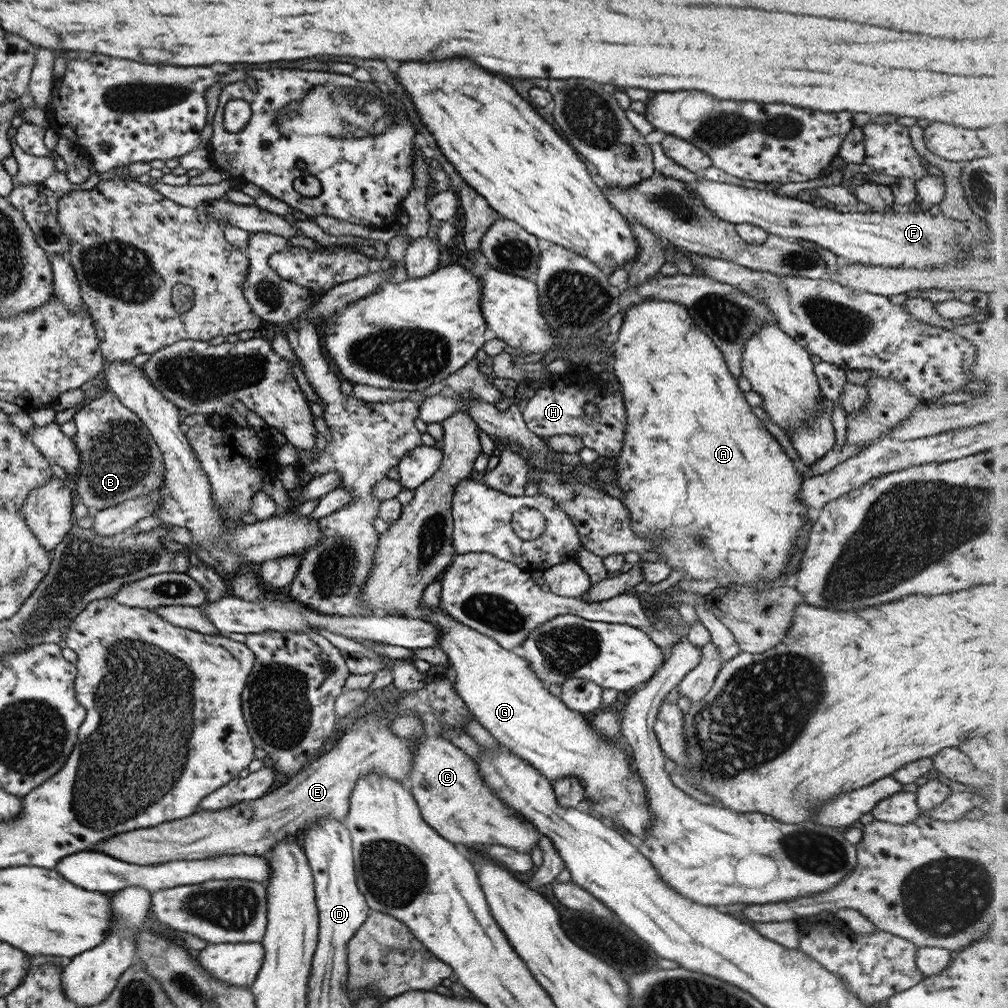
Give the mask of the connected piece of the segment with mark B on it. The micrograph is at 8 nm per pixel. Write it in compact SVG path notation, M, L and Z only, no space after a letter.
M103 390L93 398L87 399L73 416L72 422L75 426L75 434L71 439L79 455L78 467L71 477L75 501L81 502L86 508L99 511L121 504L130 498L147 494L160 486L164 476L164 464L160 450L141 420L128 408L125 408L113 393Z

